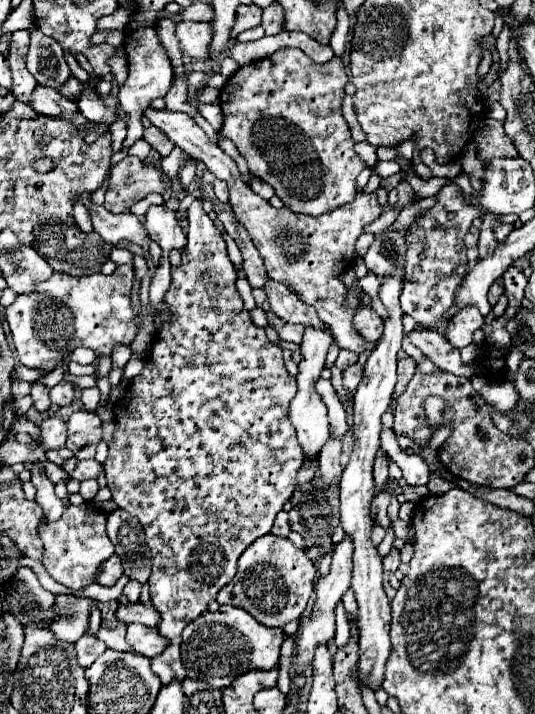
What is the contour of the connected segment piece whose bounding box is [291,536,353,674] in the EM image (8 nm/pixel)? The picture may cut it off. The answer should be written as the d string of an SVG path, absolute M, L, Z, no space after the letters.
M349 536L343 538L343 542L335 548L333 552L333 562L331 562L331 570L325 576L319 576L319 580L315 582L315 602L313 602L313 610L309 616L303 616L299 620L299 630L297 630L297 648L291 660L291 668L293 672L301 674L307 668L311 668L313 664L313 654L315 648L319 644L327 644L333 636L335 636L335 606L341 602L343 594L349 590L349 576L351 576L351 568L353 568L353 544L349 544Z

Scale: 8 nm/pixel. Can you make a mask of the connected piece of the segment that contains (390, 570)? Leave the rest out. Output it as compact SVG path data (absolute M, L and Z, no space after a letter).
M391 550L385 558L383 558L383 570L385 570L385 574L389 576L389 574L395 574L395 570L399 568L399 564L401 564L401 560L399 560L399 550Z

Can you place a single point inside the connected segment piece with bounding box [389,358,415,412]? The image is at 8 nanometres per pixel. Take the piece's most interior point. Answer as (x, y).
(406, 369)

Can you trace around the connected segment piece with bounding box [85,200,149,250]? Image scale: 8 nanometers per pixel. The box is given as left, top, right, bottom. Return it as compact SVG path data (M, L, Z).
M85 200L85 206L91 214L93 230L109 244L117 246L119 242L129 242L135 244L143 250L149 250L149 234L145 232L143 222L131 214L111 214L103 206L93 206L89 200Z

